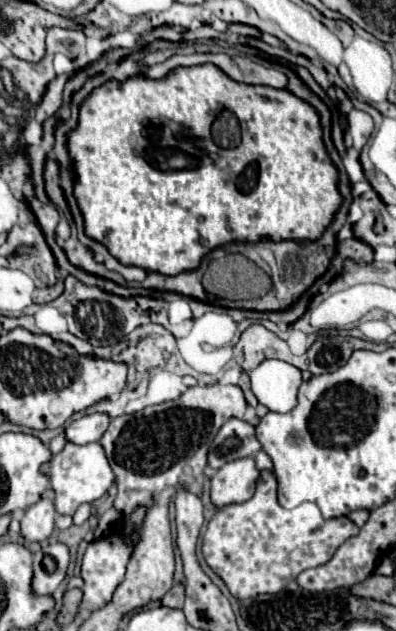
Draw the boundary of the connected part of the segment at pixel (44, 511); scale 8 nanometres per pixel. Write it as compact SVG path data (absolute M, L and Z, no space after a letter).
M41 499L21 519L21 535L27 541L43 541L53 533L53 501Z

